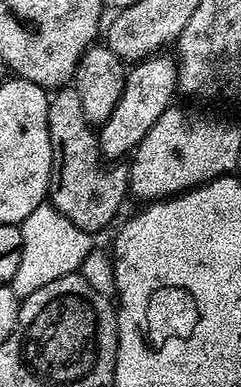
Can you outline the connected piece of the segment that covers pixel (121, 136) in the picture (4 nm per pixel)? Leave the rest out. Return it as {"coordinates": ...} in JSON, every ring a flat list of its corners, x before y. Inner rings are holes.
{"coordinates":[[164,56,147,57,127,70,120,102,98,129,100,155,105,162,116,163,135,153,142,139,146,139,146,131,150,131,150,127,154,127,154,123,158,123,159,117,173,104,172,96,178,93,176,62,171,56]]}

